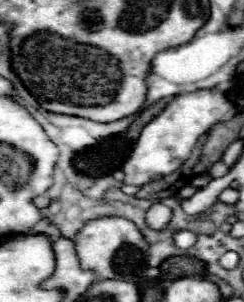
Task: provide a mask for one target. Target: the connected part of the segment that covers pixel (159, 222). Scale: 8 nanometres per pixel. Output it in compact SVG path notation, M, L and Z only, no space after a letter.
M155 202L149 210L147 210L147 224L153 228L153 230L161 230L169 224L171 220L171 208L165 206L163 202Z

